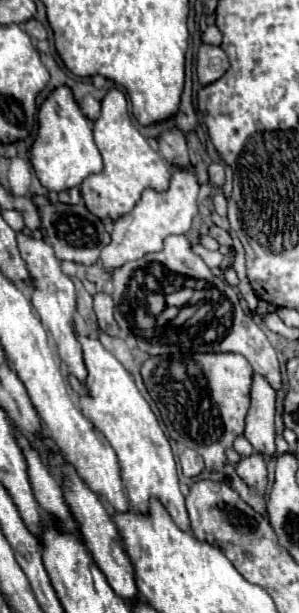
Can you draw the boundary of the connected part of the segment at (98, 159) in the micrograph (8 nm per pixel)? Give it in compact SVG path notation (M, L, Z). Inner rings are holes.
M58 86L40 104L38 134L30 148L30 162L42 186L54 192L80 186L88 174L102 170L102 156L94 144L90 120L80 112L80 106L68 86Z

